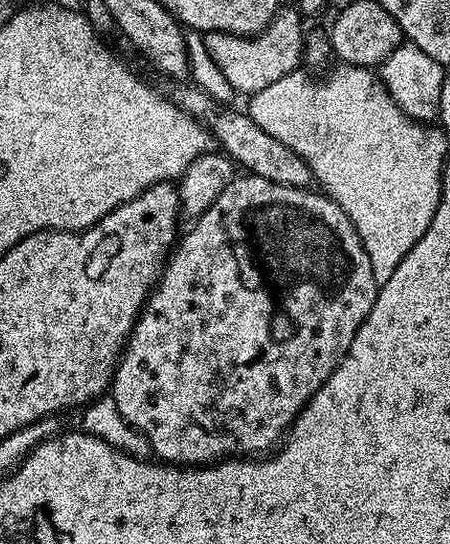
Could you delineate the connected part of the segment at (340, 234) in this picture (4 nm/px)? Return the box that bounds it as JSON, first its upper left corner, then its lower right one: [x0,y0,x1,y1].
[109,173,377,467]

